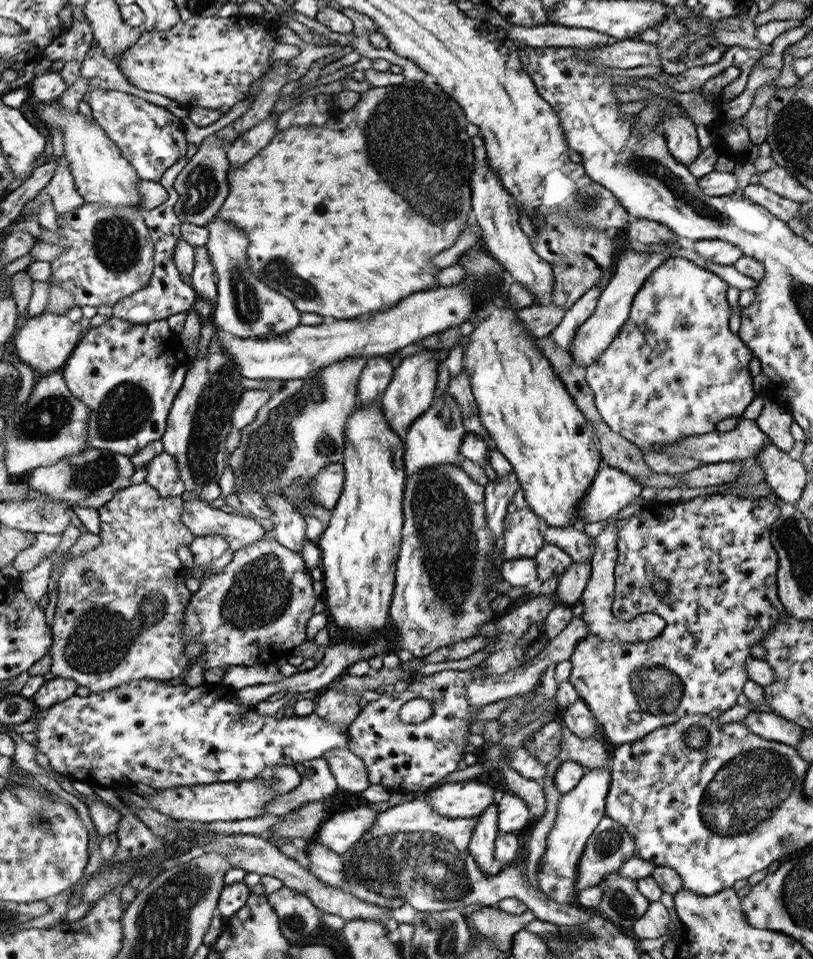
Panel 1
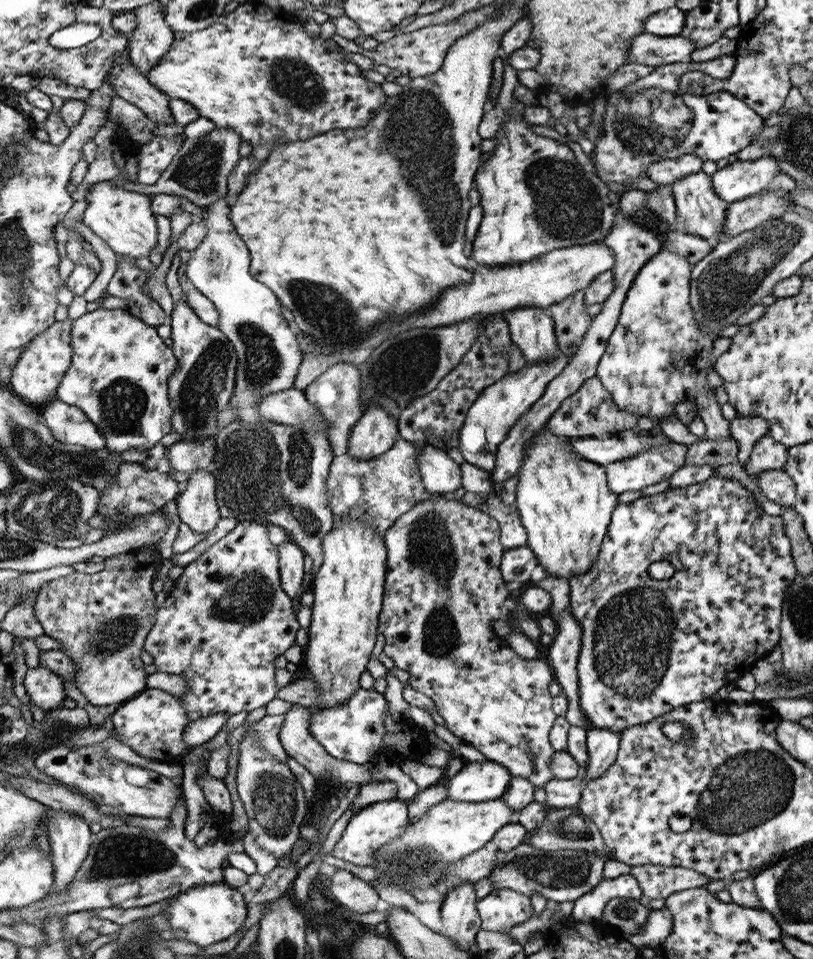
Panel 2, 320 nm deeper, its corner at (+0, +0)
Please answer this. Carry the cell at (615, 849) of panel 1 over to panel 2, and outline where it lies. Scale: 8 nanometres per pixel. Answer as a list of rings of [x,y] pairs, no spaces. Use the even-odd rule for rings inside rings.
[[[524,842],[511,851],[501,851],[491,847],[494,852],[497,865],[489,874],[495,888],[510,889],[532,896],[534,893],[554,902],[566,902],[578,900],[586,893],[594,890],[602,880],[604,863],[608,860],[606,856],[598,856],[587,850],[556,849],[555,851],[532,849]]]

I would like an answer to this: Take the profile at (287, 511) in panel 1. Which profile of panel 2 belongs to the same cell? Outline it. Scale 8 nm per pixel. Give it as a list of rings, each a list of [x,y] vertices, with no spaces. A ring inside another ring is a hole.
[[[290,539],[277,547],[279,554],[279,573],[282,590],[292,600],[299,598],[302,589],[304,558],[306,555]]]

